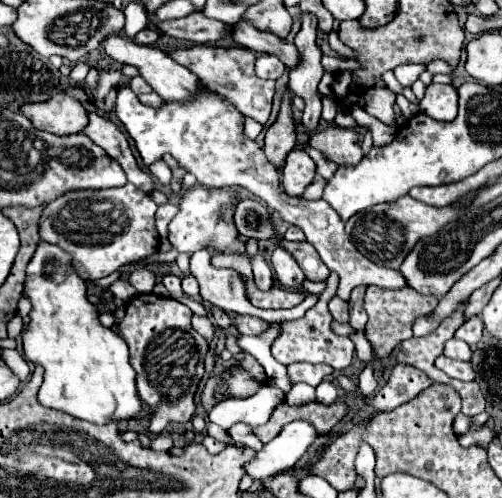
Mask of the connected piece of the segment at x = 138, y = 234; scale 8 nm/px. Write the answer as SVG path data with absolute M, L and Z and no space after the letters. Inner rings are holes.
M133 183L115 189L81 189L47 203L41 215L39 235L43 241L73 253L73 269L81 273L85 281L95 281L123 265L145 261L157 253L159 235L153 219L155 211L157 203L151 195Z

